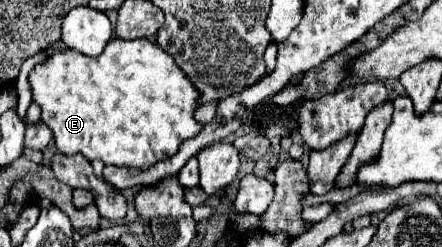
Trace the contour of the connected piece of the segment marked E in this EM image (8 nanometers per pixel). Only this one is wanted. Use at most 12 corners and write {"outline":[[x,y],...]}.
{"outline":[[145,38],[55,52],[33,102],[67,156],[147,170],[199,92]]}

